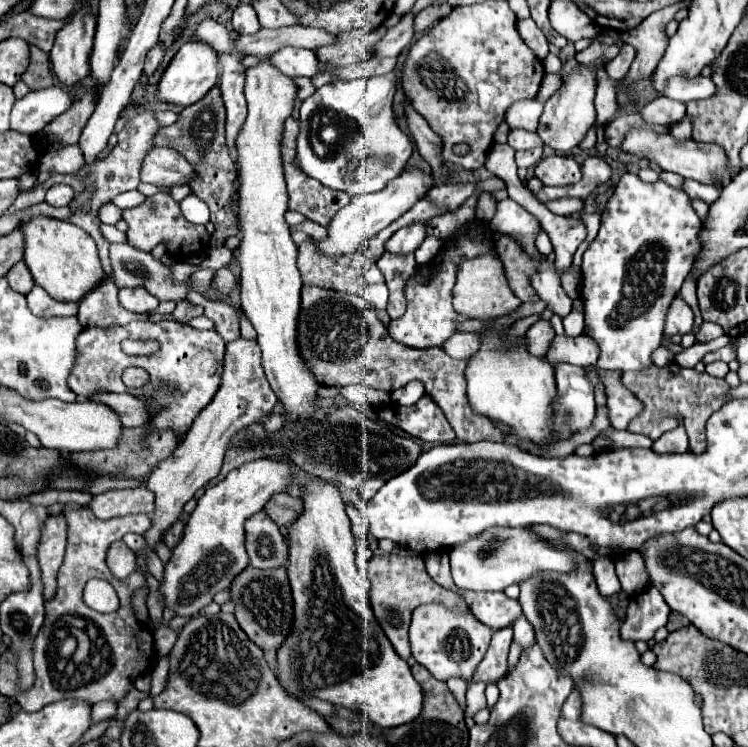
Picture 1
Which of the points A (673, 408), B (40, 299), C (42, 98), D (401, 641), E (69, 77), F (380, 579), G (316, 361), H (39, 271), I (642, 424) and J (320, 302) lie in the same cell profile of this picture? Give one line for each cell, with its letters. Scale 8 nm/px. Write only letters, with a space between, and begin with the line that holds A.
A I
B
C
D F
E
G J
H

